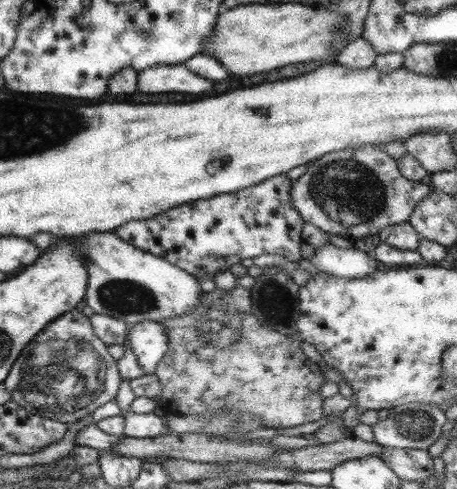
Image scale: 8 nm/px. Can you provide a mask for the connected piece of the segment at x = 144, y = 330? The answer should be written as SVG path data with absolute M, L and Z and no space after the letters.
M152 321L128 324L126 340L136 355L143 375L155 371L155 366L165 356L165 351L169 347L165 326Z

